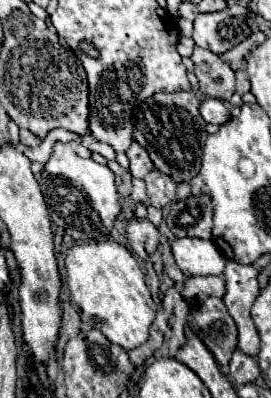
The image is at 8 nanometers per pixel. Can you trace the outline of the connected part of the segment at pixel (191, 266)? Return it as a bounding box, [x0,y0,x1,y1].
[172,238,226,276]

